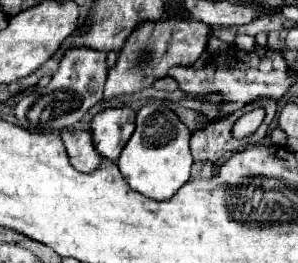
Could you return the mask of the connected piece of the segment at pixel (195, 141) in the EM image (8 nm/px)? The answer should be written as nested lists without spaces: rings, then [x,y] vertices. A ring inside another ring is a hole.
[[[254,103],[252,105],[246,105],[244,109],[232,113],[230,117],[224,117],[222,121],[216,121],[216,123],[210,123],[206,125],[204,129],[192,133],[192,139],[190,139],[190,149],[192,149],[192,157],[194,161],[212,161],[212,163],[218,163],[224,153],[234,153],[238,151],[240,147],[244,145],[254,145],[258,143],[264,135],[266,135],[266,129],[268,125],[272,123],[274,119],[274,111],[276,109],[266,109],[266,119],[264,119],[264,125],[260,125],[260,129],[256,133],[252,133],[250,137],[246,139],[234,139],[232,137],[232,125],[236,123],[236,119],[240,119],[244,113],[248,113],[250,109],[254,109]]]

